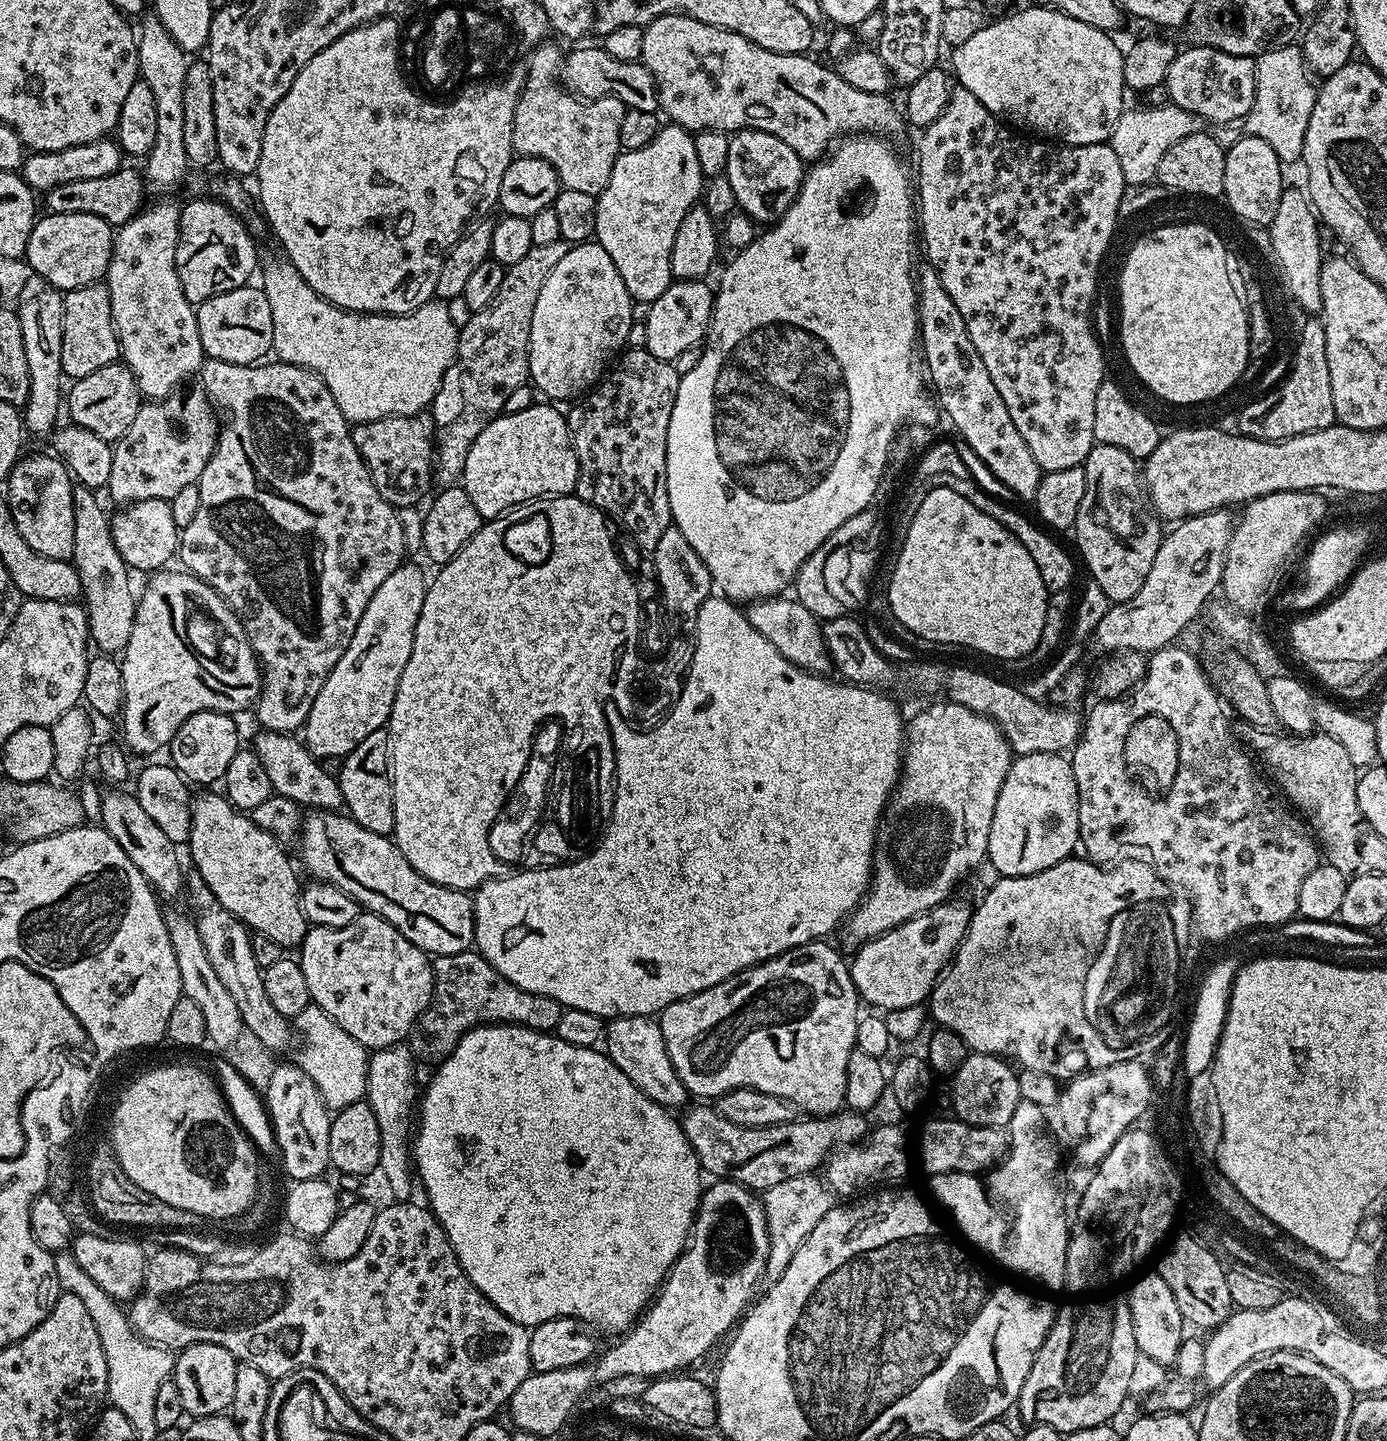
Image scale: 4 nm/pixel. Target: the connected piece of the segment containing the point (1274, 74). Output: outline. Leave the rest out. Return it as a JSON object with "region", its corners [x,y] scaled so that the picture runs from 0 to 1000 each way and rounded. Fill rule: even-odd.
{"region":[[[929,32],[911,36],[905,40],[905,43],[906,70],[895,84],[896,91],[912,97],[919,107],[921,107],[924,115],[929,115],[939,109],[942,87],[944,85],[944,76],[947,76],[950,61],[948,58],[946,59],[943,56],[944,51],[937,33]]]}

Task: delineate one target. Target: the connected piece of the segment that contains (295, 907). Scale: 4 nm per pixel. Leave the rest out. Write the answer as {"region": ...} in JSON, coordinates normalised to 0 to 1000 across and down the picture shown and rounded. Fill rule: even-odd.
{"region":[[[147,548],[138,557],[138,575],[136,582],[135,591],[138,591],[138,597],[141,599],[141,604],[147,611],[147,614],[153,618],[154,623],[166,632],[177,644],[184,649],[195,651],[195,654],[200,654],[203,659],[216,659],[221,651],[224,643],[219,636],[219,630],[216,628],[218,611],[213,609],[208,594],[205,592],[205,586],[202,585],[195,578],[184,572],[181,566],[177,565],[167,559],[164,553],[156,548]]]}

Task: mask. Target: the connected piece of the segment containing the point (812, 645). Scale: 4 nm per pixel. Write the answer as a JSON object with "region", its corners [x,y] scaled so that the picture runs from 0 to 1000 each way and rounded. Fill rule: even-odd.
{"region":[[[567,413],[554,414],[551,416],[543,416],[539,420],[538,427],[541,434],[549,440],[572,462],[575,462],[580,466],[588,466],[589,468],[597,468],[601,466],[601,459],[598,454],[596,452],[596,446],[593,445],[593,437],[592,431],[588,430],[578,418],[573,415],[569,415]]]}

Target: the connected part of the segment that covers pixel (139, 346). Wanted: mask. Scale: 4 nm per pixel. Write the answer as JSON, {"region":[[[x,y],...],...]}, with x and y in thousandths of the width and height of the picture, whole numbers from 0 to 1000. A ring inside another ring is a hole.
{"region":[[[109,142],[102,144],[100,149],[94,151],[94,154],[83,159],[76,196],[79,204],[81,223],[84,227],[89,252],[92,253],[92,256],[97,260],[102,276],[115,278],[128,271],[133,266],[132,264],[135,261],[141,262],[147,255],[149,248],[146,235],[143,232],[141,214],[134,207],[127,187],[130,142]]]}

